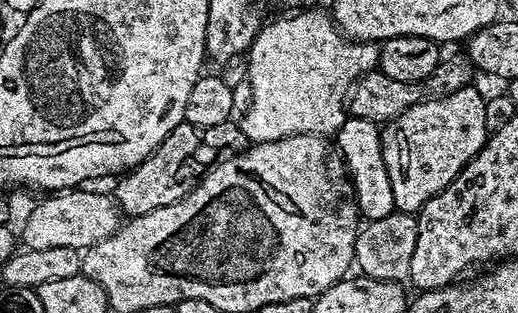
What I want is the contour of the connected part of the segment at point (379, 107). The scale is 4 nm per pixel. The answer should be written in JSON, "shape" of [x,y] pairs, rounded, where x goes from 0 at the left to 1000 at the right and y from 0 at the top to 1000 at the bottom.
{"shape":[[[896,166],[876,182],[861,179],[840,214],[840,227],[824,252],[801,265],[770,265],[770,252],[747,252],[732,227],[703,233],[689,249],[670,313],[670,361],[678,374],[699,374],[710,387],[741,393],[761,387],[778,355],[801,342],[830,310],[861,310],[888,284],[907,281],[915,268],[917,224]]]}

